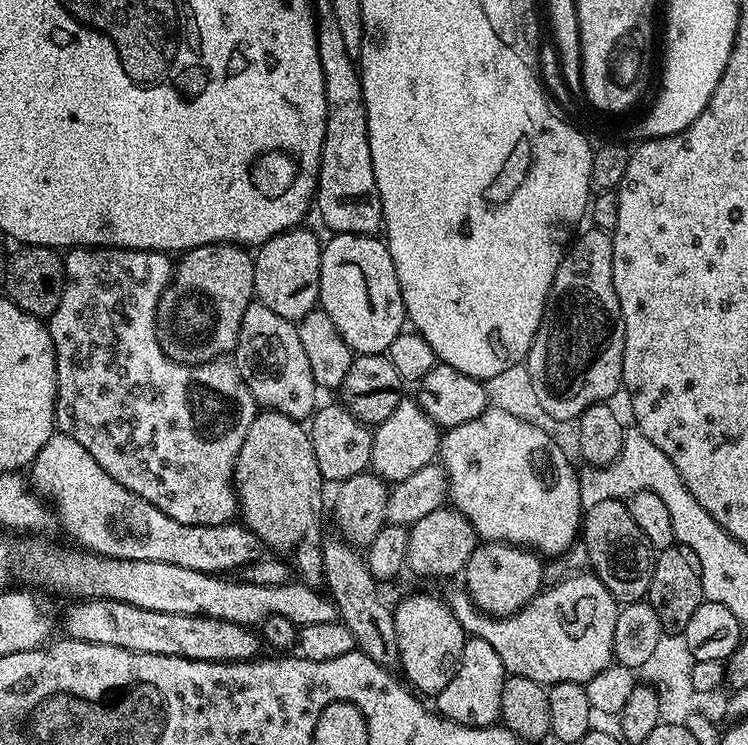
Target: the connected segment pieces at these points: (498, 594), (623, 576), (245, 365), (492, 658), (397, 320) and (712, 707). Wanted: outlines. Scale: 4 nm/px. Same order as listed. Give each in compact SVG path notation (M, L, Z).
M503 542L477 543L462 571L463 587L481 612L490 616L513 616L542 591L544 564L537 553Z
M603 500L587 508L582 516L582 543L588 551L591 571L612 591L617 602L633 604L647 597L656 565L656 552L646 534L638 530L638 522L634 522L625 501Z
M249 303L242 314L234 363L236 371L261 409L281 412L301 422L307 421L315 413L318 389L314 374L310 374L310 362L306 359L306 350L302 350L302 342L298 339L298 330L293 321L274 314L274 310L264 304Z
M465 639L455 674L450 678L450 682L446 682L444 689L434 697L435 711L455 724L465 724L471 728L495 725L500 720L502 686L505 679L502 658L498 658L494 646L490 646L490 642L485 640Z
M345 232L335 233L331 239L332 241L329 244L327 241L322 248L319 307L323 308L326 314L330 314L334 326L338 326L338 334L342 334L342 338L352 347L353 353L365 356L387 353L390 342L398 338L406 324L402 290L398 286L398 274L394 270L387 243L376 236L359 236Z
M665 633L660 636L657 648L653 649L653 657L645 662L643 676L652 683L659 694L659 714L661 721L666 724L683 724L694 716L706 716L712 720L727 715L727 695L720 690L698 692L692 686L690 670L695 660L690 654L683 633Z

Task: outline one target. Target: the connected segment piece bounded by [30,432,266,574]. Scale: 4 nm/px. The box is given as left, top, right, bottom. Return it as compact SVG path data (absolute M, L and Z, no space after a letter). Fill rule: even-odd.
M56 432L53 433L46 445L35 456L30 465L30 482L33 489L49 501L58 515L63 528L79 543L85 551L99 556L117 557L130 561L158 561L168 562L170 565L184 566L199 572L224 574L232 568L242 568L251 561L261 560L266 549L259 538L241 523L226 524L182 524L169 515L163 514L150 502L138 498L130 490L126 490L120 483L110 478L106 470L94 461L88 450L83 449L74 438Z

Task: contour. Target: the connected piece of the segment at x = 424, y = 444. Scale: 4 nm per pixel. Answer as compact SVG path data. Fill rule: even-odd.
M402 398L394 414L375 425L372 432L371 471L381 476L385 482L410 478L410 474L422 470L437 459L441 439L441 429L426 415L419 403L415 399Z

